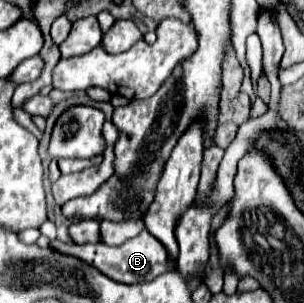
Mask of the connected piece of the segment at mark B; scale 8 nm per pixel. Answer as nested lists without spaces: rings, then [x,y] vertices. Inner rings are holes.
[[[142,231],[138,237],[126,241],[124,245],[118,245],[118,247],[108,247],[108,245],[100,245],[100,243],[96,243],[96,245],[90,245],[90,243],[88,245],[68,245],[58,239],[52,241],[52,247],[64,255],[72,255],[72,257],[78,257],[78,259],[94,265],[106,277],[110,277],[118,283],[148,283],[148,281],[156,279],[160,273],[168,271],[168,267],[172,267],[168,261],[166,249],[148,231]]]

